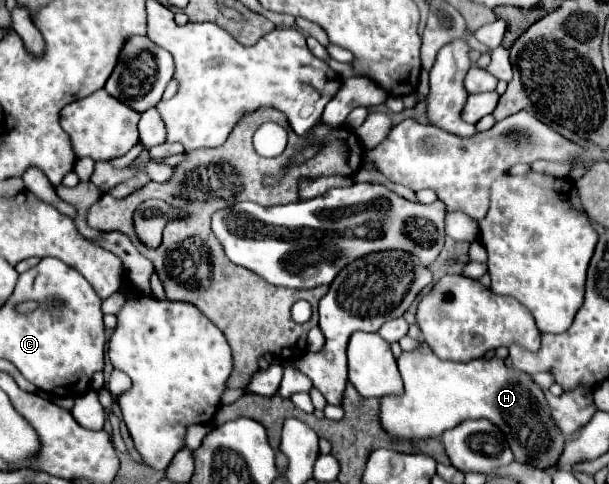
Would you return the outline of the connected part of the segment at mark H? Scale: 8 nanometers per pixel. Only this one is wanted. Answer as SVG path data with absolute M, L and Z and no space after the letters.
M423 342L419 350L415 352L403 352L397 358L399 372L405 382L405 394L403 396L385 396L379 400L379 422L383 422L383 428L391 438L399 440L419 440L419 438L439 438L445 430L451 430L463 420L477 420L477 418L487 418L499 426L515 454L515 460L533 468L551 468L561 450L563 450L563 434L557 430L551 412L547 408L543 390L523 372L507 368L503 360L491 358L477 358L471 362L449 362L449 360L439 360L431 348Z

